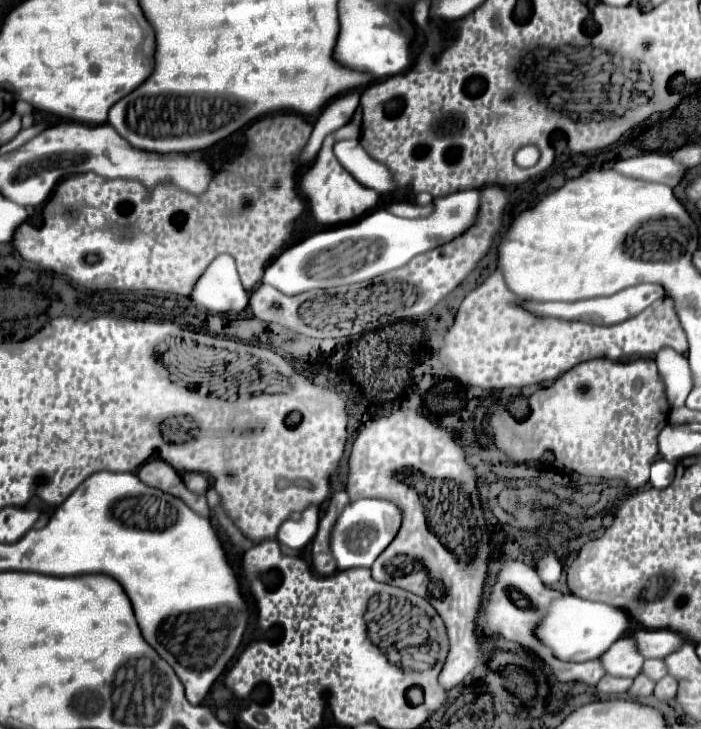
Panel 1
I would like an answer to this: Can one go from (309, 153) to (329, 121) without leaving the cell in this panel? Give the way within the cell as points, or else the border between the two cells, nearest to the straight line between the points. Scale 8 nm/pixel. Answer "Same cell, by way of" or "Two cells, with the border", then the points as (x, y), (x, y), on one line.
Same cell, by way of (317, 137)

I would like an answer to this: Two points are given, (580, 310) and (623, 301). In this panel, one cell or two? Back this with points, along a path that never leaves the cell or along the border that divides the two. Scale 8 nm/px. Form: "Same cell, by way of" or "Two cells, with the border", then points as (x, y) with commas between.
Same cell, by way of (602, 306)

